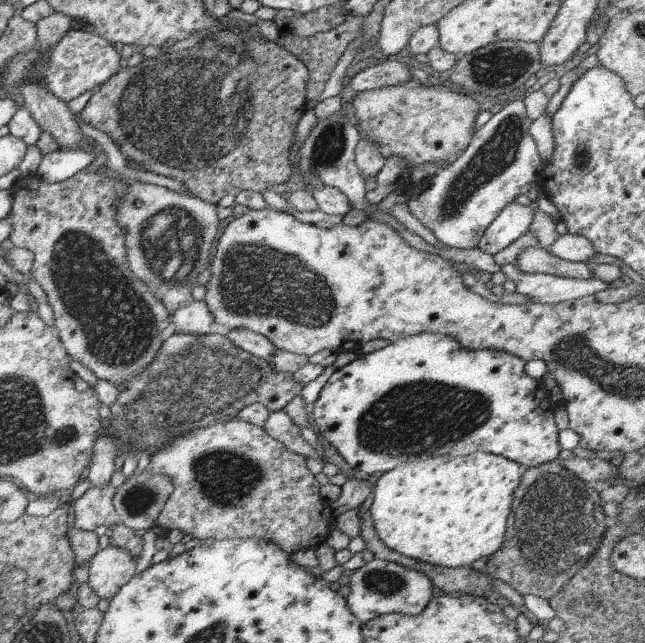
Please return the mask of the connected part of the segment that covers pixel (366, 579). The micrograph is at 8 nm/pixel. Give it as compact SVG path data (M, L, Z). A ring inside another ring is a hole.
M370 557L364 566L354 571L354 574L351 576L352 582L348 585L352 589L352 594L347 597L347 601L353 615L357 616L357 619L360 619L363 623L375 619L377 616L387 615L388 613L419 615L430 602L432 592L434 592L432 590L432 581L423 572L416 569L409 569L402 564L389 560Z

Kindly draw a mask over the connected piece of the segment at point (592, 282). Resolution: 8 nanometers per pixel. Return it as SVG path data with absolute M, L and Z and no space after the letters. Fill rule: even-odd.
M526 273L516 283L516 292L528 296L532 303L551 305L587 297L609 288L611 283L600 279L574 280L548 273Z

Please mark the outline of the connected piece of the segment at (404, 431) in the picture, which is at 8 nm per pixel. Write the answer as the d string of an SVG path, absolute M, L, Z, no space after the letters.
M420 333L409 336L375 352L358 355L350 364L337 369L325 387L320 392L314 406L311 418L320 427L321 433L318 435L322 440L330 442L340 456L348 464L358 470L363 470L366 474L384 474L398 465L426 460L438 455L464 456L478 451L502 455L510 460L516 461L524 468L537 467L538 465L558 460L563 449L558 441L558 426L554 421L554 402L549 402L547 389L542 379L531 378L525 371L524 365L527 362L513 354L496 351L495 349L470 350L464 348L455 338L448 335L434 333Z

